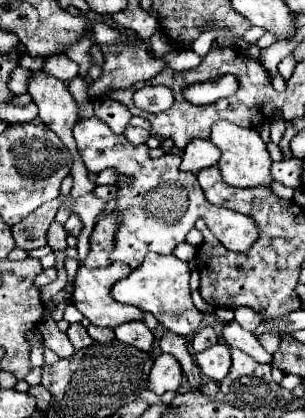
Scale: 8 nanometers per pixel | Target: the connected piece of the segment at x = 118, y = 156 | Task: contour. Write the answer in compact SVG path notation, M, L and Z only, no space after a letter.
M97 117L81 119L73 133L77 149L89 171L99 173L107 167L119 171L121 181L117 183L117 213L121 215L119 231L115 235L115 251L111 259L125 261L131 269L139 267L147 253L169 255L175 245L183 243L187 233L195 227L197 219L203 219L211 233L233 251L249 249L257 239L255 221L243 213L215 207L207 201L197 177L193 173L183 173L179 169L179 155L163 155L159 159L149 157L147 145L131 145L123 135L111 133L111 129Z

